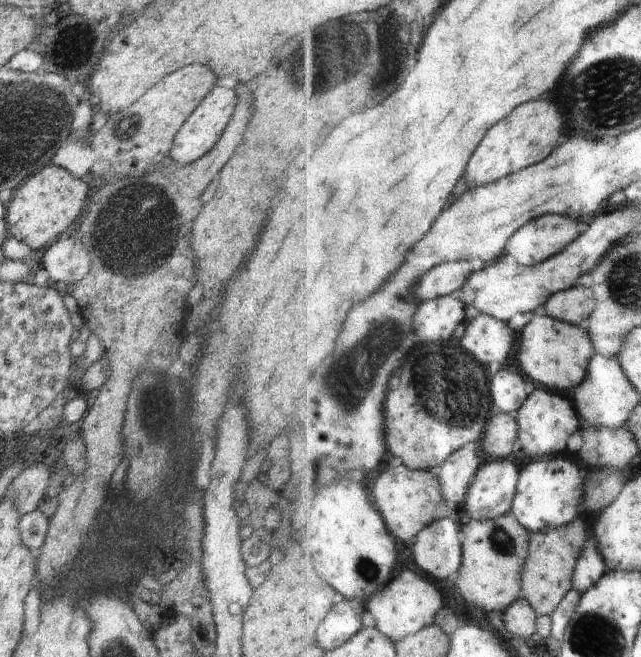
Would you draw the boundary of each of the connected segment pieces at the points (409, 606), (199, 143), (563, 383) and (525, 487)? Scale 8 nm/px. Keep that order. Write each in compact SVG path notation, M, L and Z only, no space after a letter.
M404 570L400 574L400 580L396 580L392 588L388 586L382 590L374 596L372 602L366 602L365 605L376 616L375 621L380 622L376 628L392 640L404 640L406 636L418 634L422 628L434 624L438 612L444 608L444 596L440 594L440 590L434 584L430 584L424 576L418 576L412 570Z
M216 86L200 102L196 111L188 116L188 120L184 121L180 130L176 133L169 152L174 162L180 163L181 165L190 164L196 162L198 158L204 156L209 150L212 150L214 145L220 140L228 121L231 119L237 102L237 95L234 90Z
M536 316L522 334L522 350L520 350L520 365L528 372L534 382L544 384L556 392L570 392L588 378L588 366L596 354L596 348L582 330L584 325L576 326L570 322L562 322L554 316Z
M552 458L552 460L538 460L530 464L519 482L520 492L514 504L514 516L532 532L550 532L560 526L574 522L580 516L584 506L584 480L582 470L570 458Z

